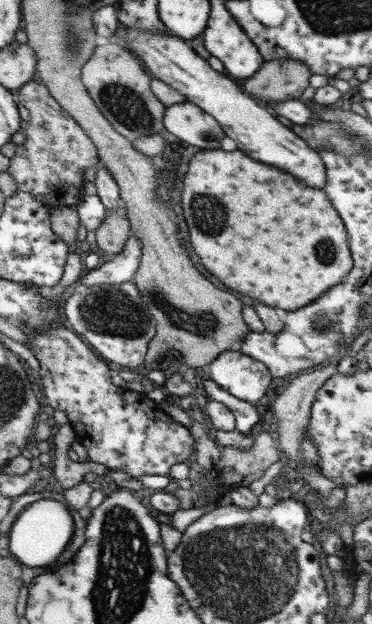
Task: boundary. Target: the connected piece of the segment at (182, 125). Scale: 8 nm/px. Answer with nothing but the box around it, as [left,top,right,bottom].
[166,100,228,148]

